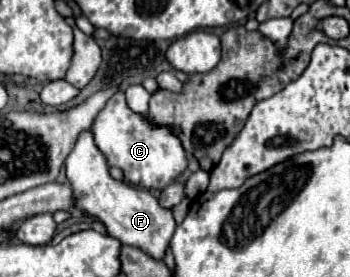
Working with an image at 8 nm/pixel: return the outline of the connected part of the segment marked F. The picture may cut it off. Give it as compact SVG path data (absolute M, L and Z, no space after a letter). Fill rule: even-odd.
M89 131L79 135L77 145L73 147L73 151L65 161L65 169L67 169L67 179L75 193L77 207L81 211L95 215L107 227L109 235L113 235L123 245L139 247L151 257L163 259L163 253L175 231L175 221L171 211L163 209L157 197L153 197L149 191L133 187L125 181L115 181L109 175L109 165L103 153L93 143L93 135Z

